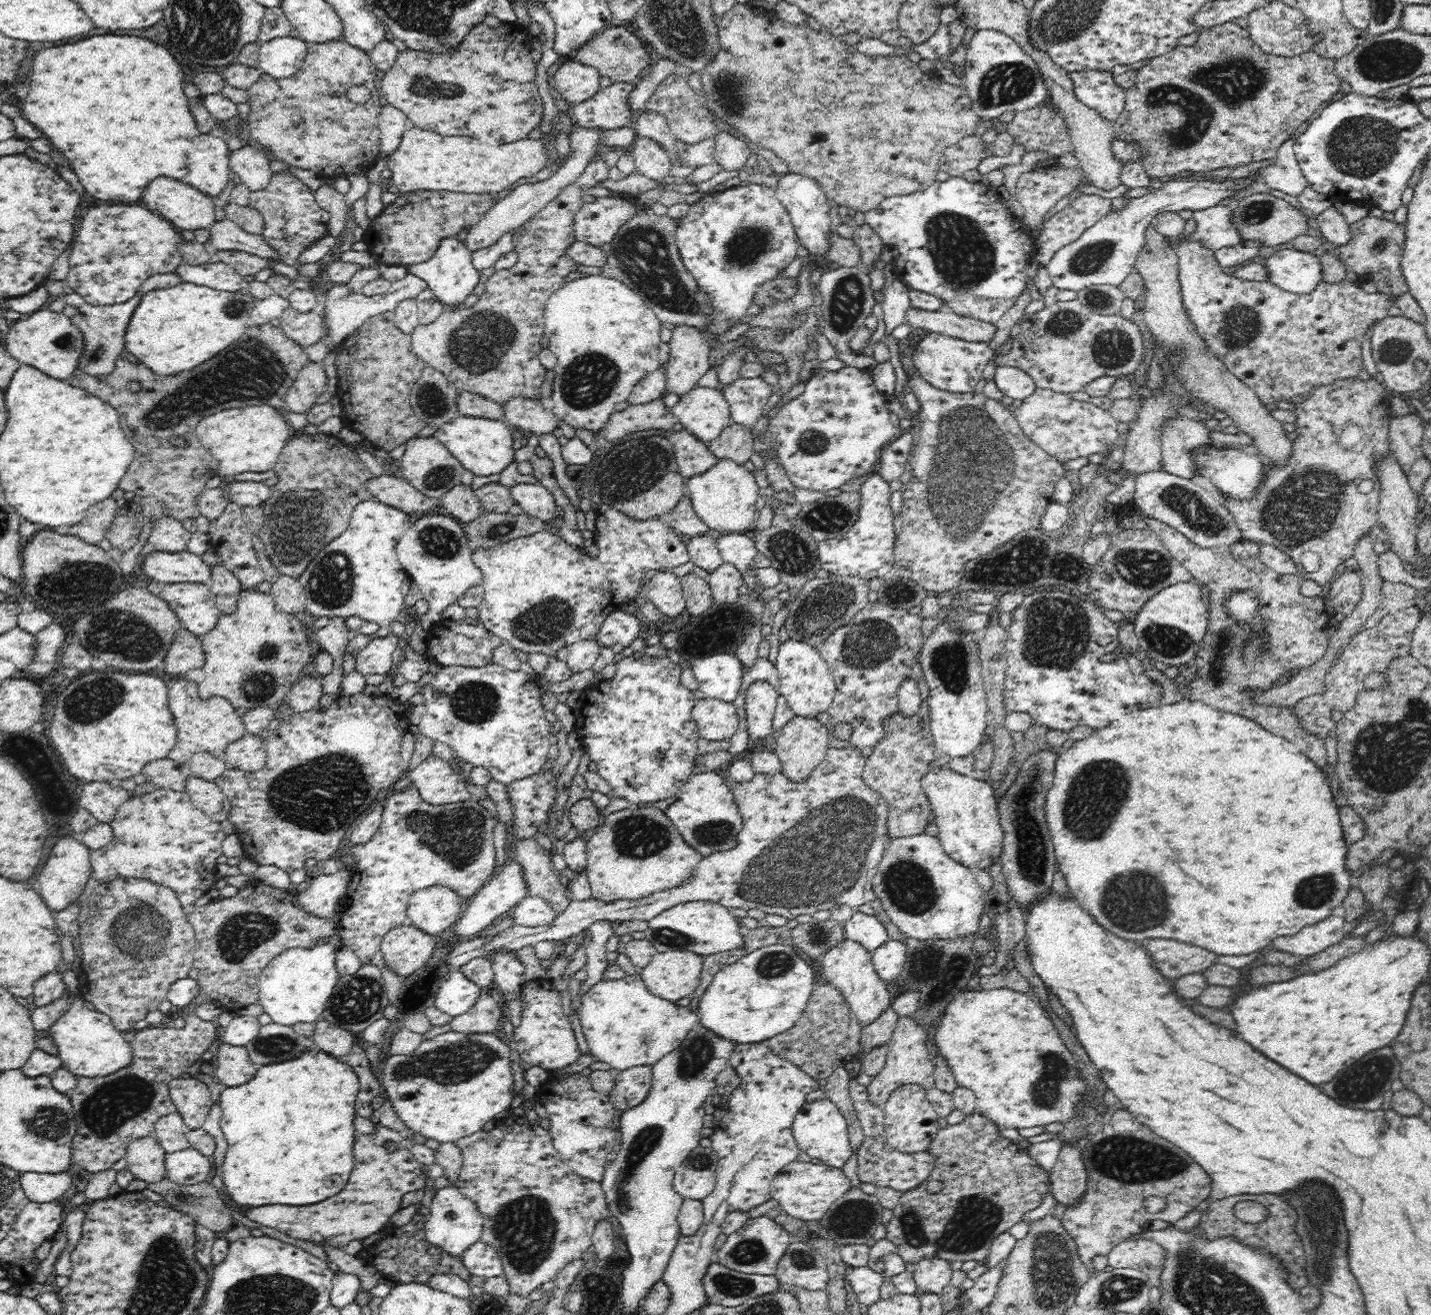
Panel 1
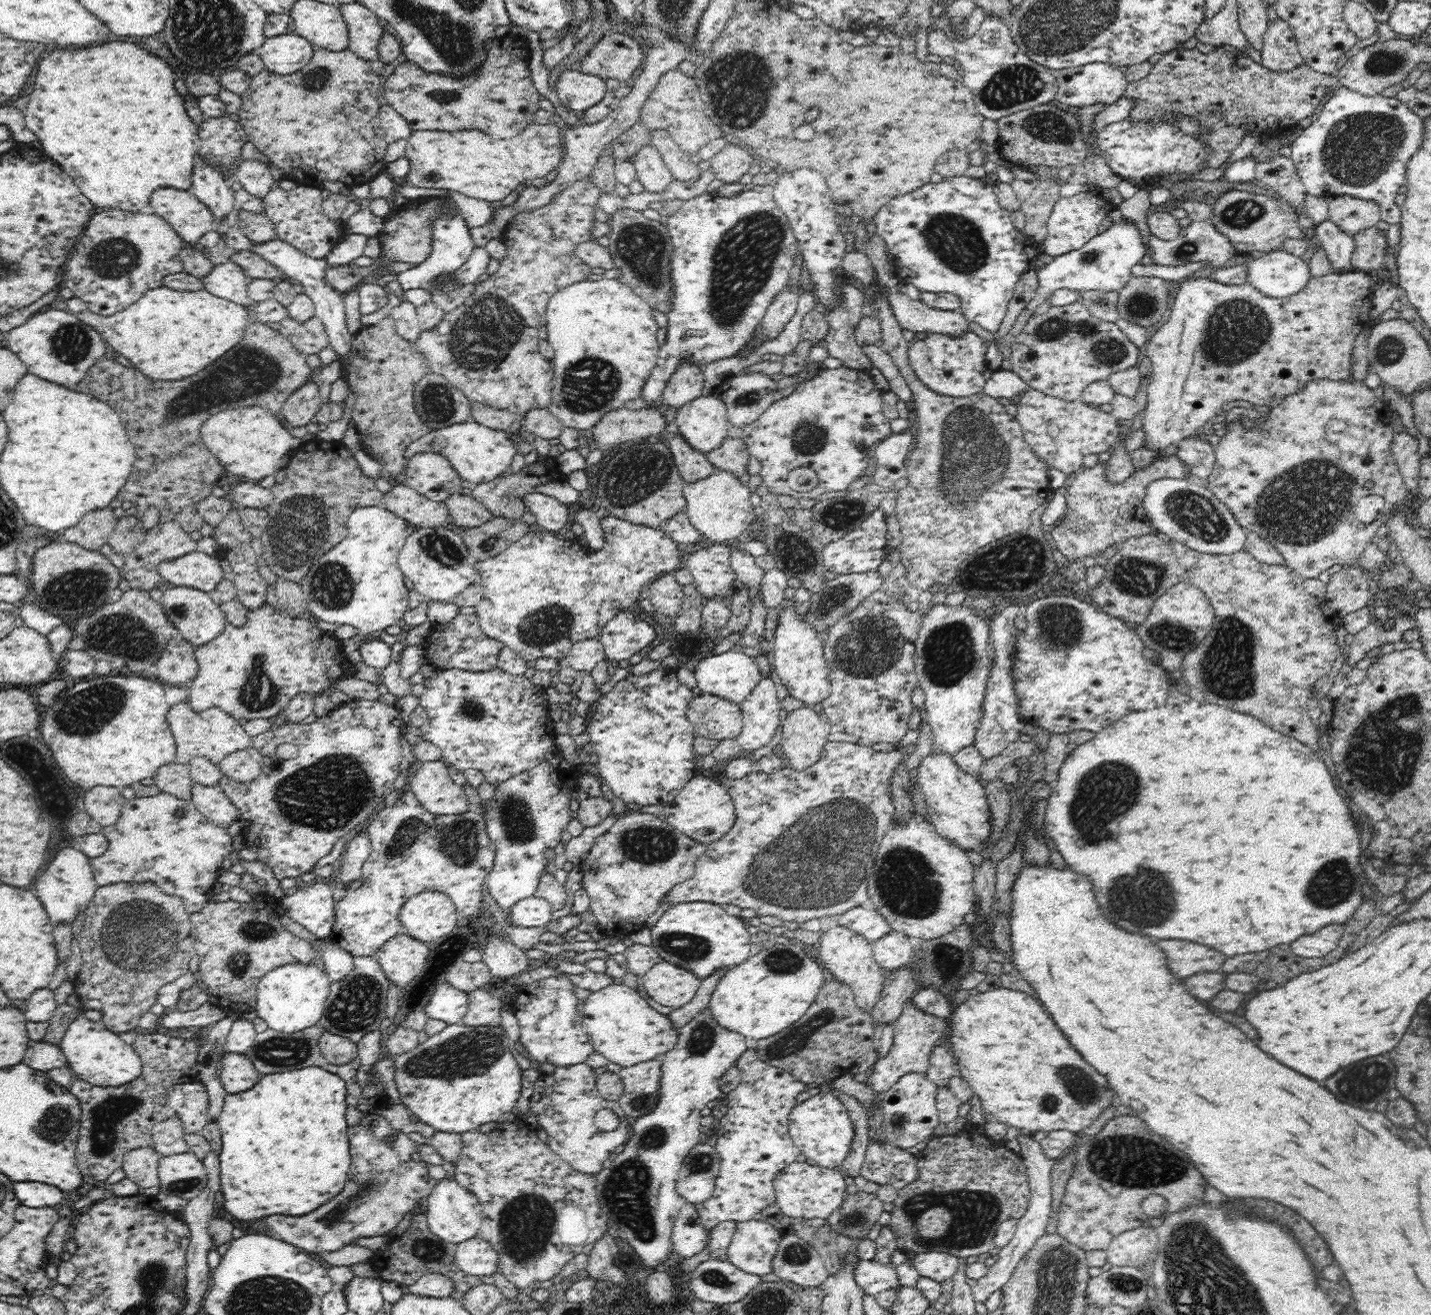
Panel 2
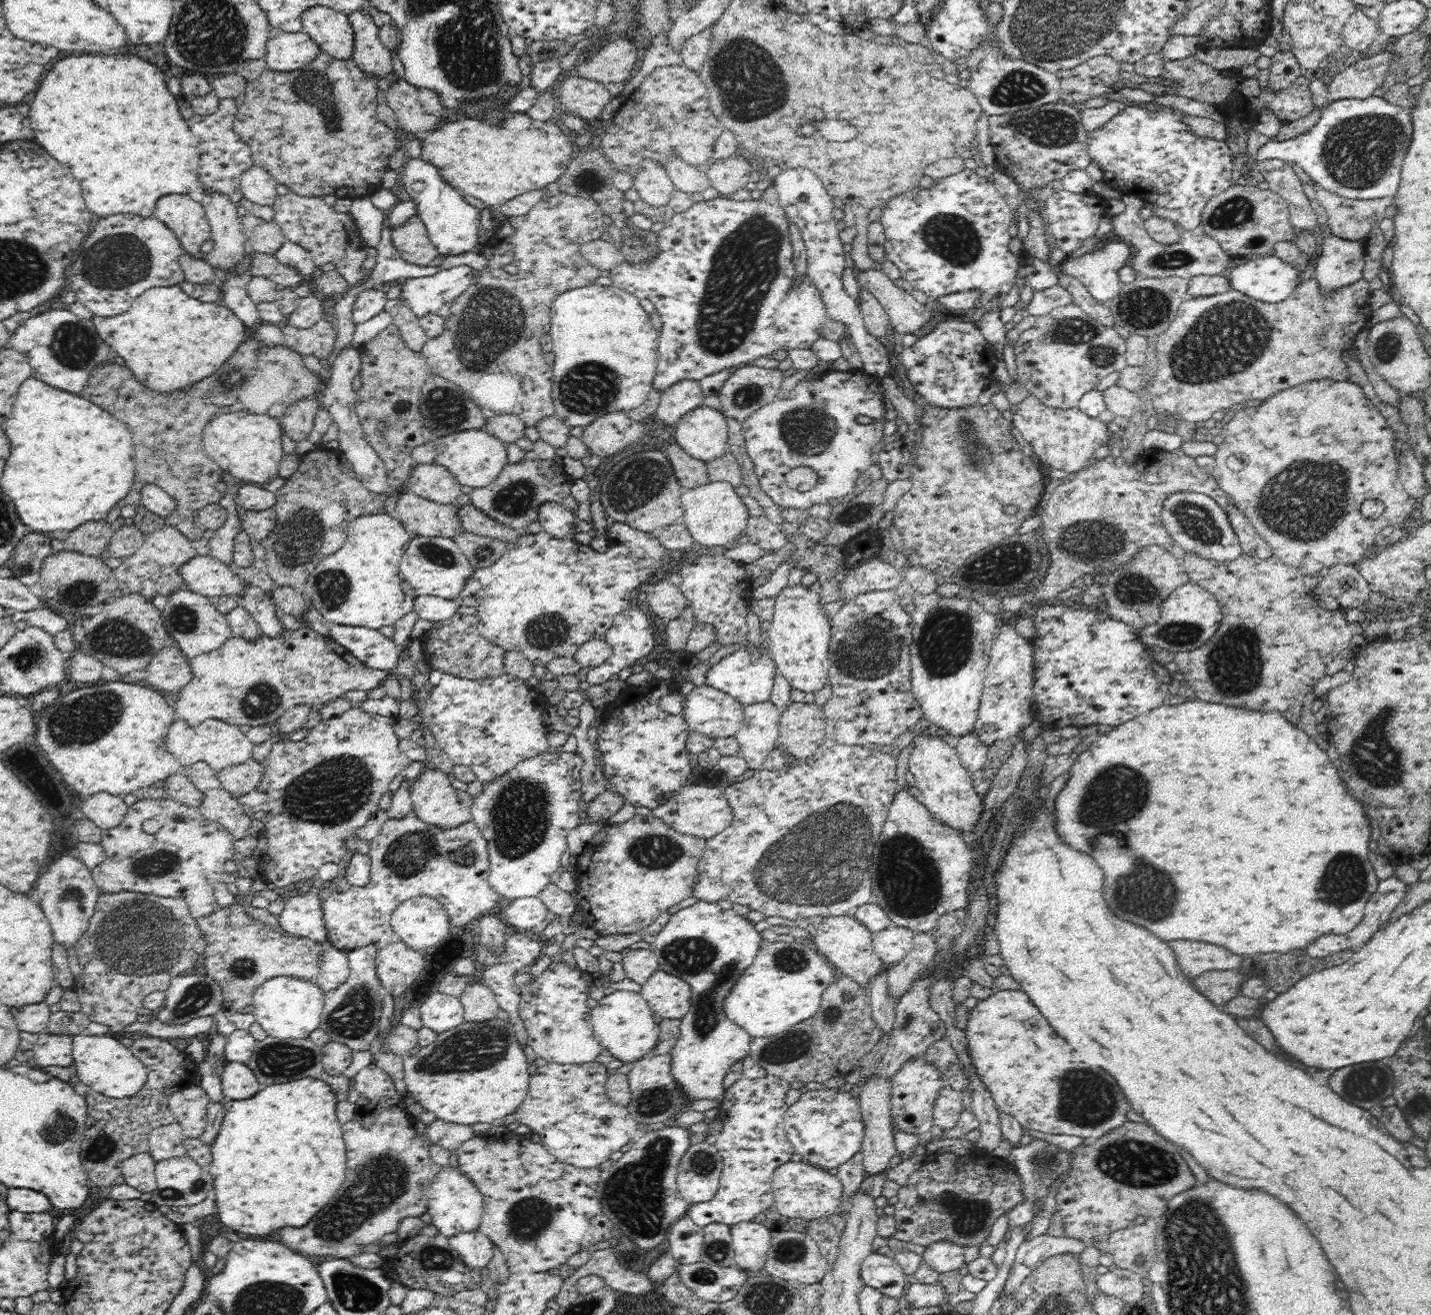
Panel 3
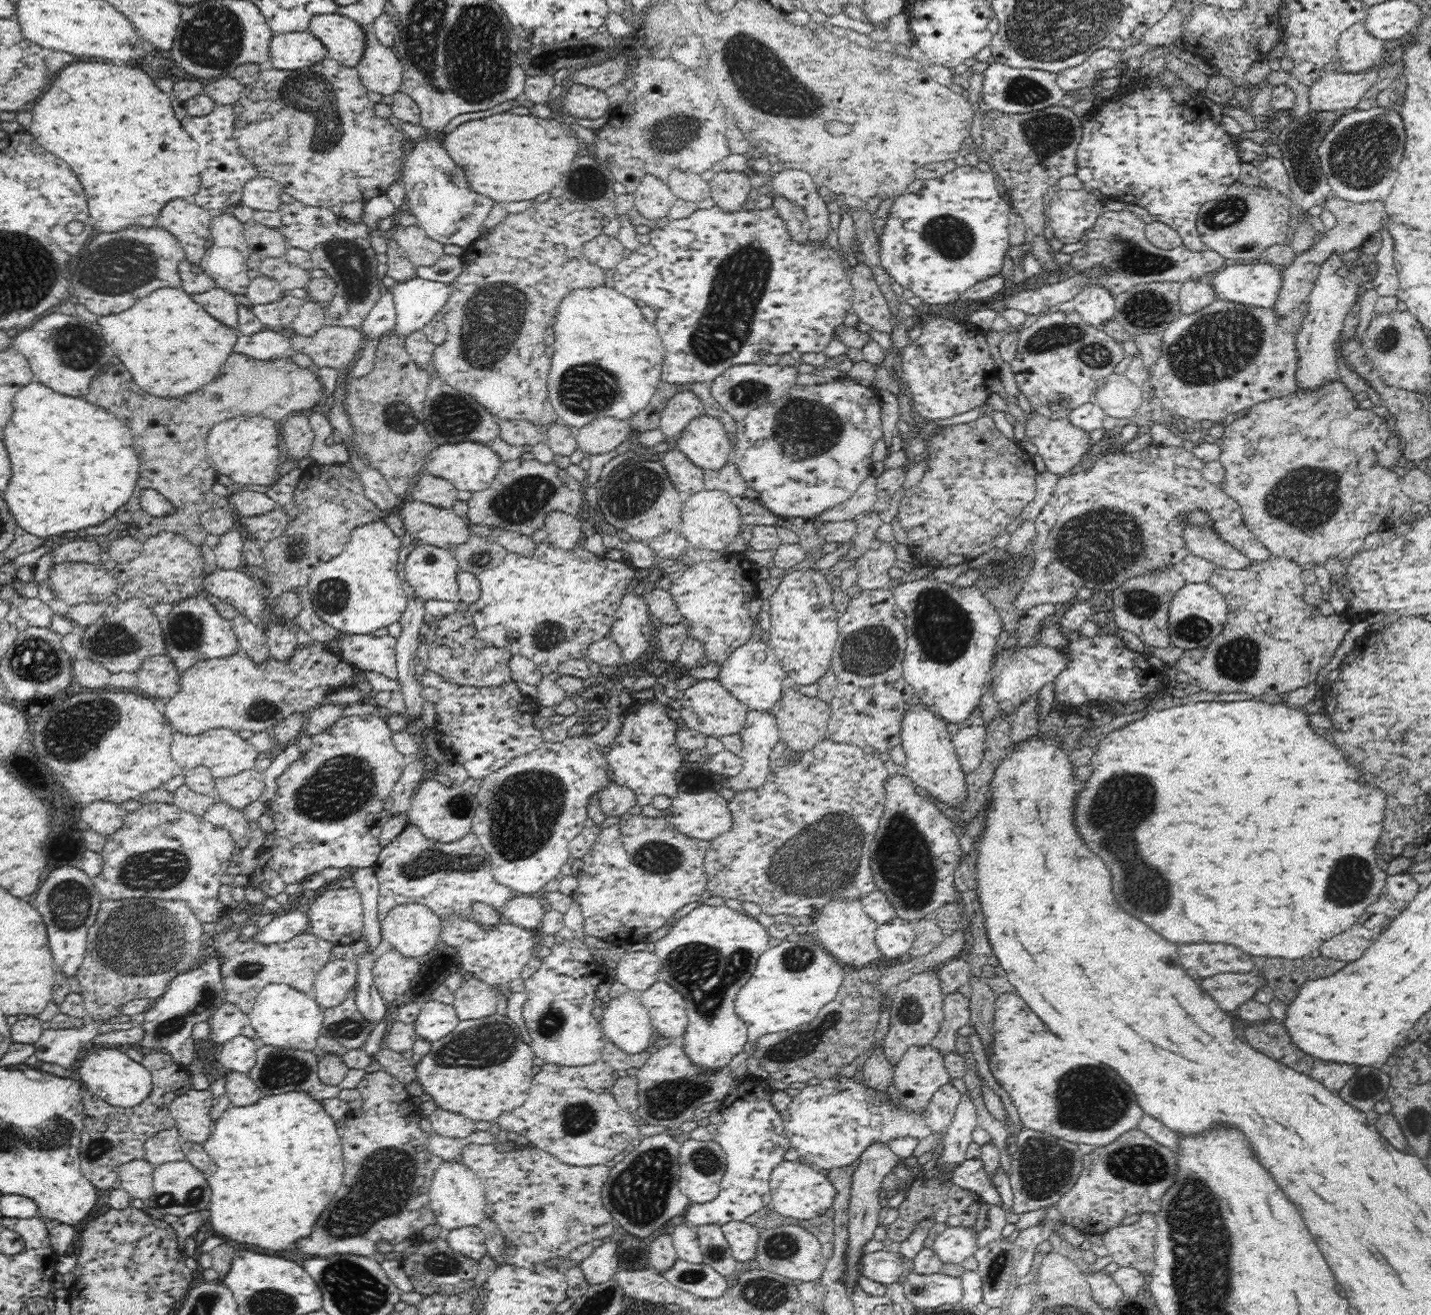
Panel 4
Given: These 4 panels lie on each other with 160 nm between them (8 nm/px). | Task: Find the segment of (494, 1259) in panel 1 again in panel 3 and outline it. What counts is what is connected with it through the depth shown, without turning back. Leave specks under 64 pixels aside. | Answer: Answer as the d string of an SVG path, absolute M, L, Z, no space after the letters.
M476 1230L460 1232L449 1238L449 1243L460 1255L465 1268L486 1267L492 1258L493 1242L483 1233Z

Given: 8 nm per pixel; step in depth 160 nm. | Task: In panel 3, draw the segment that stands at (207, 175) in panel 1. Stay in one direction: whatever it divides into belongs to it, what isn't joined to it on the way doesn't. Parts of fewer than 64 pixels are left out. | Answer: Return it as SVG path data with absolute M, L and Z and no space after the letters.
M210 193L203 196L201 205L204 207L206 218L208 219L211 228L211 238L214 240L214 246L210 252L202 252L200 258L203 261L206 261L206 263L208 263L212 268L220 269L222 272L226 271L230 275L232 273L236 273L236 275L238 273L242 273L237 272L237 266L246 260L244 245L247 240L245 234L242 232L241 218L238 217L238 212L236 211L238 204L232 202L228 195L224 195L222 193Z

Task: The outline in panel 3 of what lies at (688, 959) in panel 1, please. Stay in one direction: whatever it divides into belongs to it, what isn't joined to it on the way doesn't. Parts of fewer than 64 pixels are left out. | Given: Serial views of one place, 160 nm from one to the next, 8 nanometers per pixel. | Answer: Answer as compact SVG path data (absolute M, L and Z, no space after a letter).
M659 971L642 986L640 995L659 1020L682 1020L691 1004L689 985L676 976Z

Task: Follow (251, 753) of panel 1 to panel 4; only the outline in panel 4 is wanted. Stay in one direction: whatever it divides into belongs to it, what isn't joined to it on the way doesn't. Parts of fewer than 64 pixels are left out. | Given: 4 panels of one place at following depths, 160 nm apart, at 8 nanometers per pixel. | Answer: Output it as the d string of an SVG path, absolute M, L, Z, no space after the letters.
M252 768L232 778L217 780L215 796L240 811L256 802L264 792L264 788L263 773L258 773Z

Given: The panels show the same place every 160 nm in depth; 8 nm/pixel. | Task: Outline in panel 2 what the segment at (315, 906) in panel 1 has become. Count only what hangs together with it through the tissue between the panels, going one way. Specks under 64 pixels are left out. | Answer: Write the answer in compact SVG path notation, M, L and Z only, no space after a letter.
M318 879L298 888L282 900L282 911L294 922L316 935L319 942L330 938L334 924L332 881Z

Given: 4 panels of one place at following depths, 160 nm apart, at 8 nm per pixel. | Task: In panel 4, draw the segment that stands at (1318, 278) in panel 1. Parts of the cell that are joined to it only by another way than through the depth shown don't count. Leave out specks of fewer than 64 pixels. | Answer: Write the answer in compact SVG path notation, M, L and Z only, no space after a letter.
M1270 263L1227 266L1207 278L1217 299L1248 305L1249 307L1270 308L1276 302L1282 275Z

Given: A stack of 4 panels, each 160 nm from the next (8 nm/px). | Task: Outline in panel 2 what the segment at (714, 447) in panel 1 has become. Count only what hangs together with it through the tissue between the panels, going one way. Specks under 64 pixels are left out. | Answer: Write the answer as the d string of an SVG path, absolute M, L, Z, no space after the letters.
M726 437L717 449L705 455L716 471L728 471L736 477L748 472L748 460L752 457L741 438L729 437Z

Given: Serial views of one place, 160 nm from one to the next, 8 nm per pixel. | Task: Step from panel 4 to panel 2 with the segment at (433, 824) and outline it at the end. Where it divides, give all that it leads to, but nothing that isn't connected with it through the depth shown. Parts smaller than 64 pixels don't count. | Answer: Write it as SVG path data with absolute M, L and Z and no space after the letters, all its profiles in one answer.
M443 760L421 763L420 767L409 778L407 789L414 793L420 805L436 816L464 814L473 808L468 796L464 793L463 786L458 786L450 778L448 764Z

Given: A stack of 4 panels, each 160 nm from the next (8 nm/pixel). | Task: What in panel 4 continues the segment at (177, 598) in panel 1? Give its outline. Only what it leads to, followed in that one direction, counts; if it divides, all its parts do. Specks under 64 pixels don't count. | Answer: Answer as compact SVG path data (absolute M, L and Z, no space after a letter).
M206 594L187 597L176 603L172 611L159 619L163 633L166 655L170 657L178 672L183 673L203 660L223 659L240 652L232 621L221 617L212 607Z

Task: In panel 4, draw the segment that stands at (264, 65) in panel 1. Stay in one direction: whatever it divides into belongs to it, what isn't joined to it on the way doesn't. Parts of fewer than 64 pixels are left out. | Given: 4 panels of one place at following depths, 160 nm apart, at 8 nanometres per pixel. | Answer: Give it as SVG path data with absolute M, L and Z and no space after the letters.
M310 31L274 35L270 42L270 60L278 70L298 70L325 60L327 49Z

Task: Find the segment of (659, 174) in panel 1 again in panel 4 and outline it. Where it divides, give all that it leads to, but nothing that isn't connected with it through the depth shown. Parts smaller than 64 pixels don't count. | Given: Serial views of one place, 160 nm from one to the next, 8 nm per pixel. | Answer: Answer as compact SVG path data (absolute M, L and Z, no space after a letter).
M646 175L636 187L633 199L642 216L648 220L657 220L668 216L678 198L667 183L654 175Z

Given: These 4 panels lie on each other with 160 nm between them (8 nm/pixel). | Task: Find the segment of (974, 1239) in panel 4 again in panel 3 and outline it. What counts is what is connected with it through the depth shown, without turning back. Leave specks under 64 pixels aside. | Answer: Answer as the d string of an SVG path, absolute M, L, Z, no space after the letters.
M938 1240L938 1242L927 1245L921 1259L935 1268L936 1272L950 1272L966 1264L964 1251L966 1246L954 1244L949 1240Z

